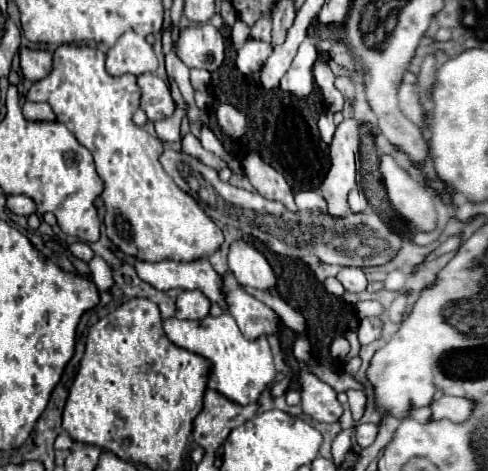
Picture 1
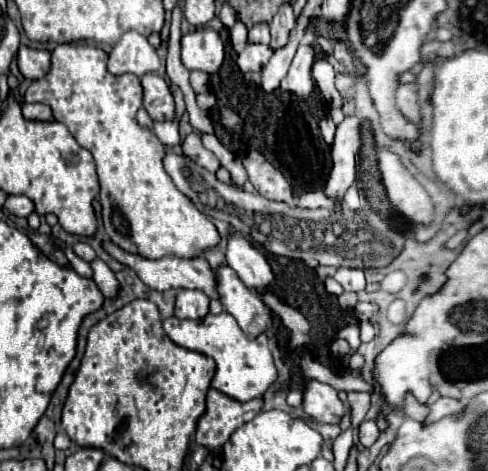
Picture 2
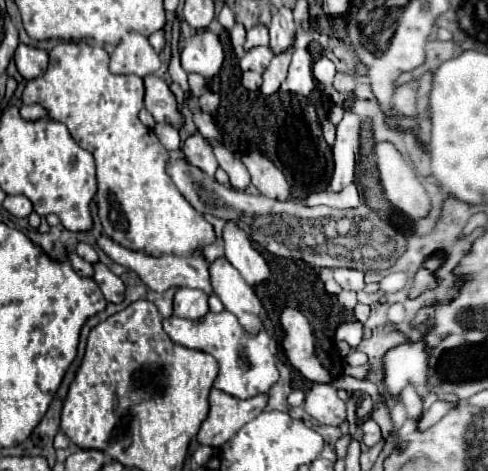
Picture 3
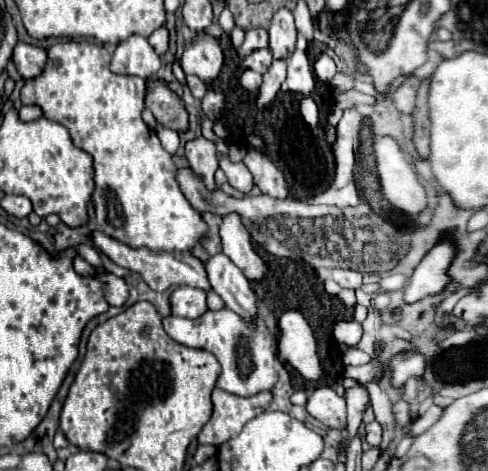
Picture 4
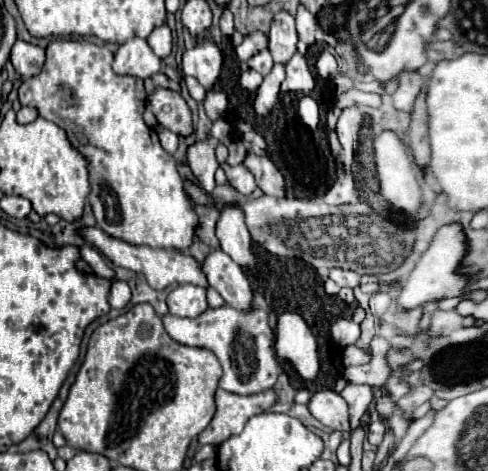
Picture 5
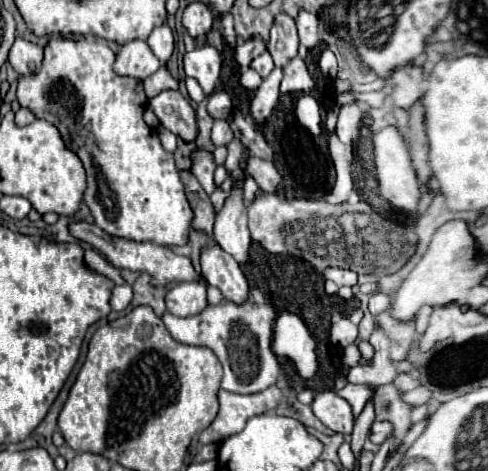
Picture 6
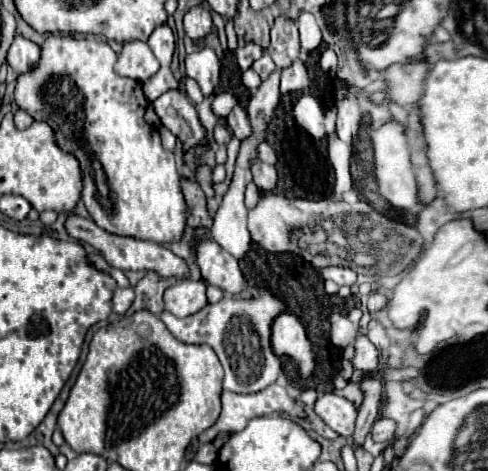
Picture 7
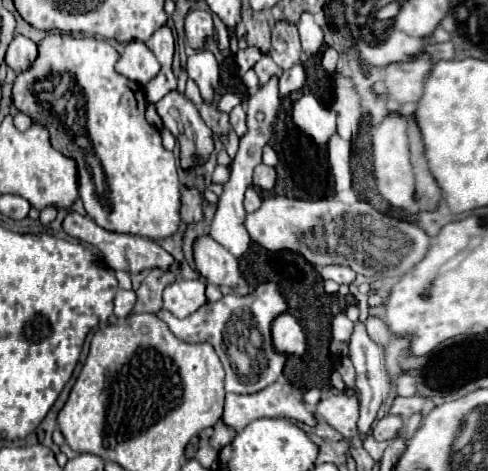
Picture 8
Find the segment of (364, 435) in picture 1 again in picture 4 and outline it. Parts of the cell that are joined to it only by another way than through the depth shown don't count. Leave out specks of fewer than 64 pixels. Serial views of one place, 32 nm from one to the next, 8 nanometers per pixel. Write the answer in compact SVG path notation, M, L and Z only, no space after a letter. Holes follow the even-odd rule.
M368 422L368 424L364 426L364 430L366 430L364 440L366 440L370 446L380 446L380 442L382 442L382 426L380 426L378 422Z

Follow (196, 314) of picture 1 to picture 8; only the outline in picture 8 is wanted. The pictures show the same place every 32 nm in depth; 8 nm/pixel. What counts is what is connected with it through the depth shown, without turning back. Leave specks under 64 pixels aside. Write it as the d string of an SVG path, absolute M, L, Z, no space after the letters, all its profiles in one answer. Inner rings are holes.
M176 280L164 290L164 308L176 318L186 318L206 304L202 280Z

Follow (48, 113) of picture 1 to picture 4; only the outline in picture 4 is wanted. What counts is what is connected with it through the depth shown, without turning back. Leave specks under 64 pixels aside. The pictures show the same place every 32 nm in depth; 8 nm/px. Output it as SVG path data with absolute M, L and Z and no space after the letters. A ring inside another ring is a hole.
M22 106L20 108L20 120L24 120L24 122L32 122L32 120L42 118L42 116L44 116L44 112L38 106Z

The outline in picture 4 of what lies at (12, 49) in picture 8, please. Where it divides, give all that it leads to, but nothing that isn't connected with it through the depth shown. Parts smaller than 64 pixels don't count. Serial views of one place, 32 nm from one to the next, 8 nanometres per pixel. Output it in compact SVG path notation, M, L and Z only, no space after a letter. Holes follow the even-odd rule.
M18 42L14 48L12 60L16 64L16 70L22 74L22 78L30 80L30 78L40 76L40 72L44 70L44 66L48 62L48 54L46 54L46 50L38 48L38 46Z

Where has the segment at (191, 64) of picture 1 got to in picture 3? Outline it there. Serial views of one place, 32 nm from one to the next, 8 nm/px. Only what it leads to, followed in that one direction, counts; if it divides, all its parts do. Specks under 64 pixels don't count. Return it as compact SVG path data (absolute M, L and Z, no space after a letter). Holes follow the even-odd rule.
M196 30L196 34L184 38L182 46L182 66L186 72L198 72L204 78L218 74L224 60L224 50L218 36L208 30Z

